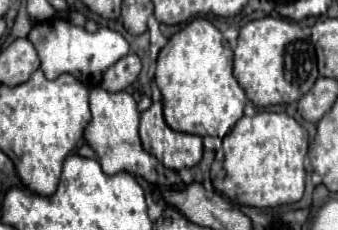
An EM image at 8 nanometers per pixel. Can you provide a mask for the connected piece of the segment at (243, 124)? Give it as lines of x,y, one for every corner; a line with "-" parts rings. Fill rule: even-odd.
257,112
255,116
243,116
231,134
223,138
223,152
219,154
215,164
211,166
213,186
219,194
225,194
231,202
241,206
255,206
255,208
275,208
283,204
293,204
301,200
303,186
305,186
305,168
303,158
307,154
309,134
307,130
289,114
281,112

